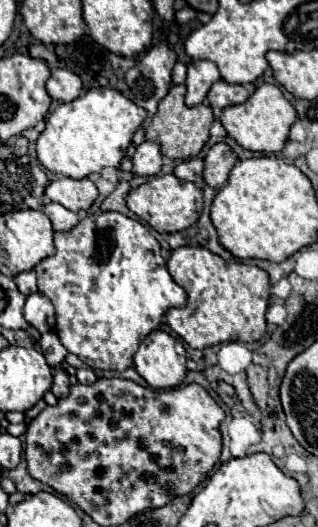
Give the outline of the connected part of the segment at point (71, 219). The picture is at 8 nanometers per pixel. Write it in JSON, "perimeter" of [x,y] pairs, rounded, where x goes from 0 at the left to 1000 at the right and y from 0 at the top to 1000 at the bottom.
{"perimeter":[[[142,383],[135,402],[154,410],[173,440],[211,440],[248,421],[248,410],[236,402],[211,398],[204,391],[192,391],[179,383]]]}

